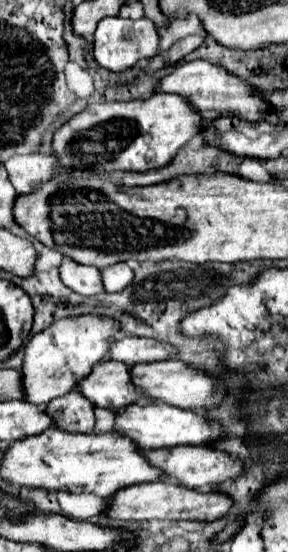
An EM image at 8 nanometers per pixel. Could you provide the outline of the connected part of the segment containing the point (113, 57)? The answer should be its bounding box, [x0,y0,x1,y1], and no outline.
[95,16,159,72]

